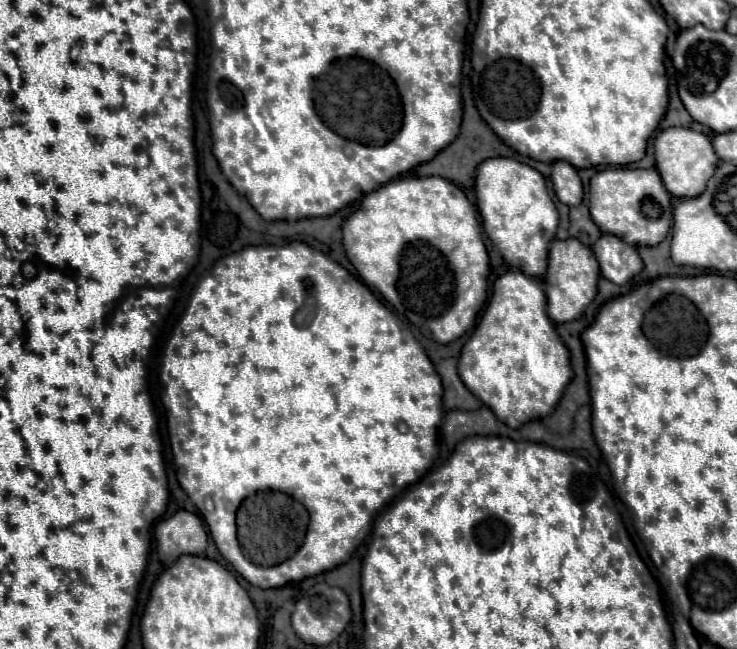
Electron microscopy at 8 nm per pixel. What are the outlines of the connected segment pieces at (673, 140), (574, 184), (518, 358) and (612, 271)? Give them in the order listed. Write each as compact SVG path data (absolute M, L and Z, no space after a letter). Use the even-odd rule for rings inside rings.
M668 127L656 135L654 147L656 169L662 177L662 183L674 197L698 197L706 189L706 183L718 165L718 155L714 153L714 147L706 135L686 127Z
M556 161L552 169L552 183L556 197L566 205L580 205L584 197L582 181L576 173L576 169L566 161Z
M506 271L500 279L496 279L490 303L476 331L462 349L458 373L464 385L508 427L520 427L532 419L542 419L554 410L574 373L570 367L570 353L558 337L554 321L550 321L546 313L546 295L540 283L526 277L522 271Z
M602 235L592 245L592 251L598 257L602 277L606 277L608 281L612 281L616 285L628 283L644 267L636 247L626 245L622 239L618 239L614 235Z

